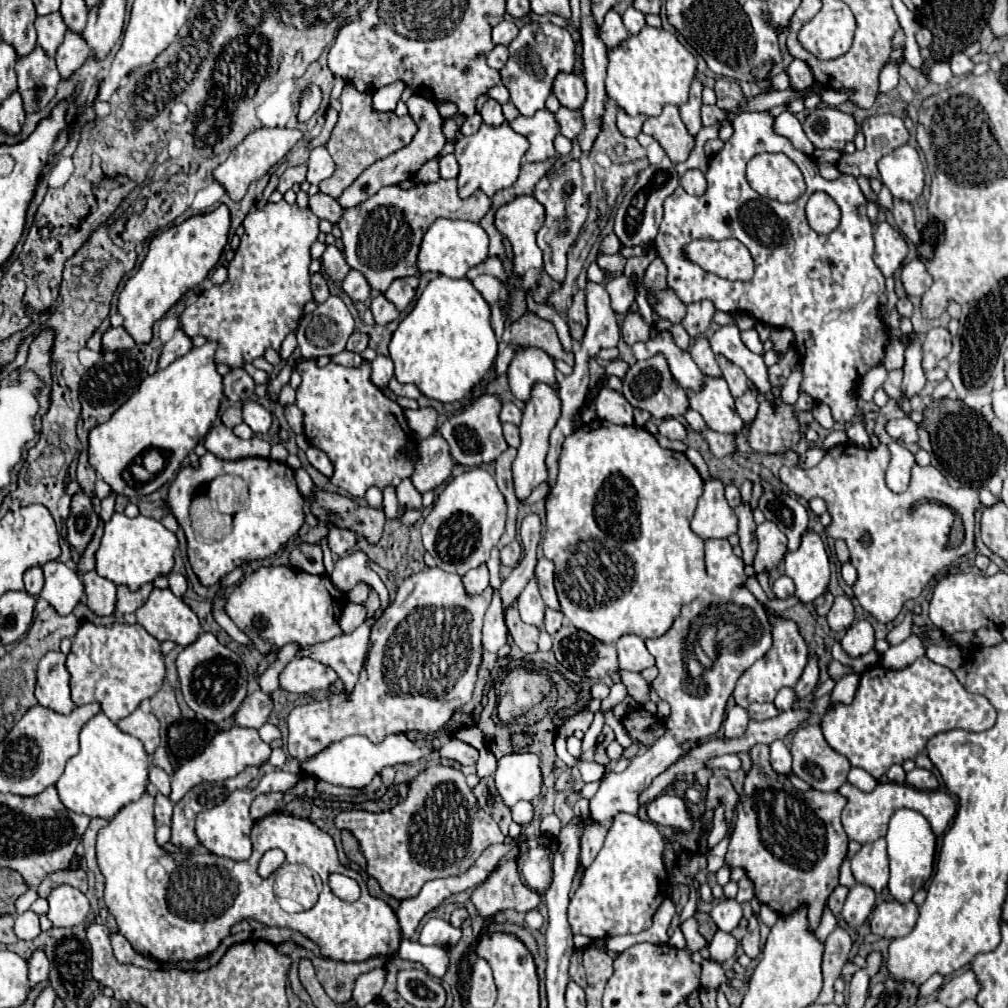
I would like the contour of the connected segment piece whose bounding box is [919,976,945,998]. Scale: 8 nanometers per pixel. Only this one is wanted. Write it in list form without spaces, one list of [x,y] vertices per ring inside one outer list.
[[[933,976],[933,978],[929,978],[925,984],[921,984],[921,990],[919,990],[919,998],[925,998],[925,996],[929,996],[929,994],[933,994],[933,992],[937,992],[941,986],[943,986],[943,976]]]

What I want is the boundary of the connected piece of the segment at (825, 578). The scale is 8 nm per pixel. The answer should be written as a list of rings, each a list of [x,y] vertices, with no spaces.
[[[807,530],[799,550],[785,554],[785,574],[795,582],[795,596],[803,604],[813,604],[829,586],[829,558],[823,540]]]

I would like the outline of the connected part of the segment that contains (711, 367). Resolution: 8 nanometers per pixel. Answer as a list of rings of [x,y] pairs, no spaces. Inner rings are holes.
[[[699,336],[695,340],[695,344],[689,348],[689,354],[691,354],[691,358],[695,360],[695,364],[701,368],[701,372],[705,376],[715,376],[715,378],[721,376],[721,368],[717,364],[715,354],[713,354],[713,350],[709,346],[709,340],[705,336]]]

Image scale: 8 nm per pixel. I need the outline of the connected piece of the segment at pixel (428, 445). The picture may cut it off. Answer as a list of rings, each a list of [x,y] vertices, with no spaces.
[[[433,434],[417,444],[417,466],[413,474],[413,486],[423,494],[441,486],[453,470],[453,456],[447,440],[441,434]]]

